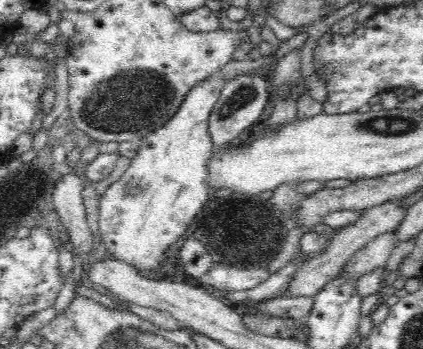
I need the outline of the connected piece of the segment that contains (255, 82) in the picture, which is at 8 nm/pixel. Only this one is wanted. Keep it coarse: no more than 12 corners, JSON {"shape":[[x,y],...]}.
{"shape":[[268,79],[224,83],[209,116],[213,145],[245,136],[271,105]]}

